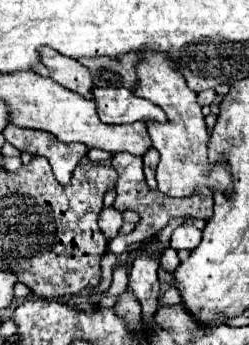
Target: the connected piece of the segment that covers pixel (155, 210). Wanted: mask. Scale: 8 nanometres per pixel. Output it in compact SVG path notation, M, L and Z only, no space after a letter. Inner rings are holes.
M119 152L113 156L111 160L111 166L117 170L119 174L119 180L117 180L117 198L115 198L115 208L119 212L125 212L125 210L133 210L141 216L139 224L135 226L135 230L127 236L117 236L113 242L109 242L109 250L113 254L123 254L131 244L143 240L143 236L151 236L151 232L159 234L171 220L175 218L185 218L185 216L193 216L193 218L203 218L203 220L209 220L213 216L213 192L209 188L203 188L203 192L197 192L195 196L191 198L169 198L165 194L159 194L157 190L151 190L147 184L145 184L145 178L143 178L143 160L139 156L133 156L129 152Z

